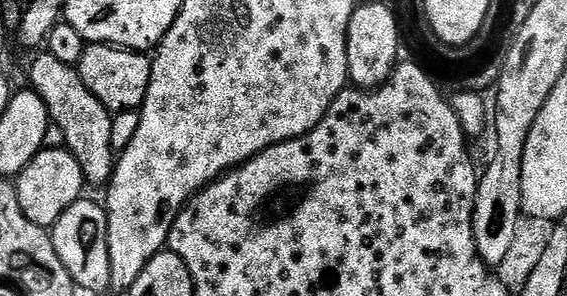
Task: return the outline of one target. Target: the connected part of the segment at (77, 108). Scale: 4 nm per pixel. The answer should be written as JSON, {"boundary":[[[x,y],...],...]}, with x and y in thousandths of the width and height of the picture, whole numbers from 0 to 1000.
{"boundary":[[[81,172],[71,176],[69,186],[71,193],[55,220],[53,297],[60,301],[65,324],[79,348],[79,361],[90,392],[92,426],[99,439],[104,432],[104,449],[111,459],[109,486],[125,514],[129,537],[136,537],[136,551],[143,551],[148,615],[155,628],[187,628],[196,608],[206,541],[206,507],[196,490],[199,483],[199,416],[196,412],[199,389],[169,334],[164,307],[157,307],[150,294],[150,280],[143,267],[134,223],[122,213],[108,213],[97,189]]]}

